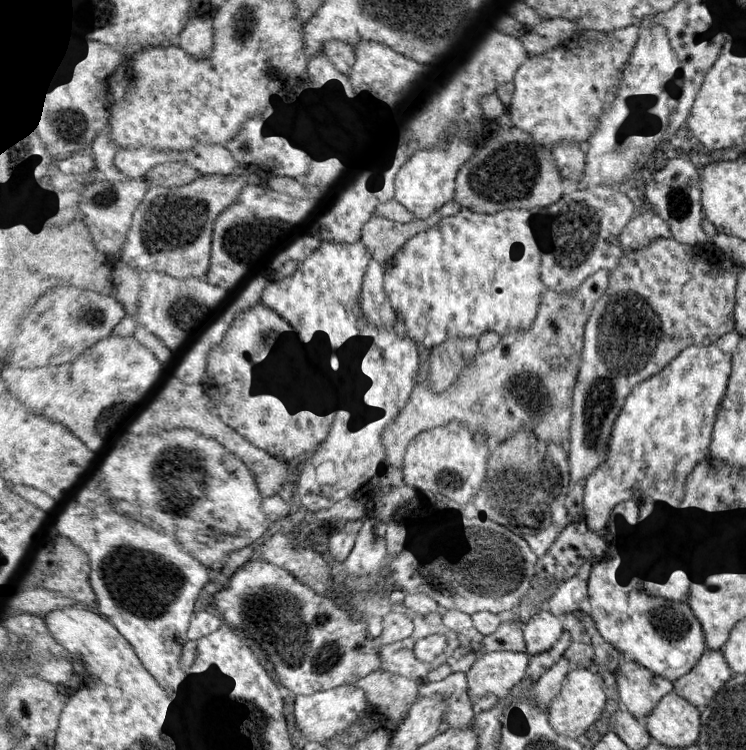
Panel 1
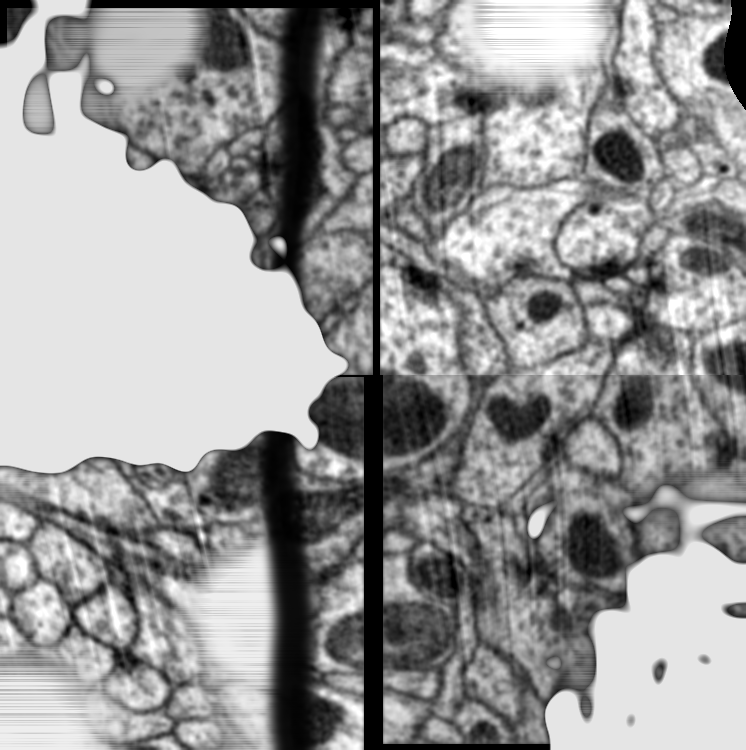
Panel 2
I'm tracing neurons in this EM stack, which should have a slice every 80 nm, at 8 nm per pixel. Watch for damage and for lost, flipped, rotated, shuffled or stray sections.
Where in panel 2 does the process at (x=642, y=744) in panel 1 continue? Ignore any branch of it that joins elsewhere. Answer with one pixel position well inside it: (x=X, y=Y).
(x=188, y=701)

